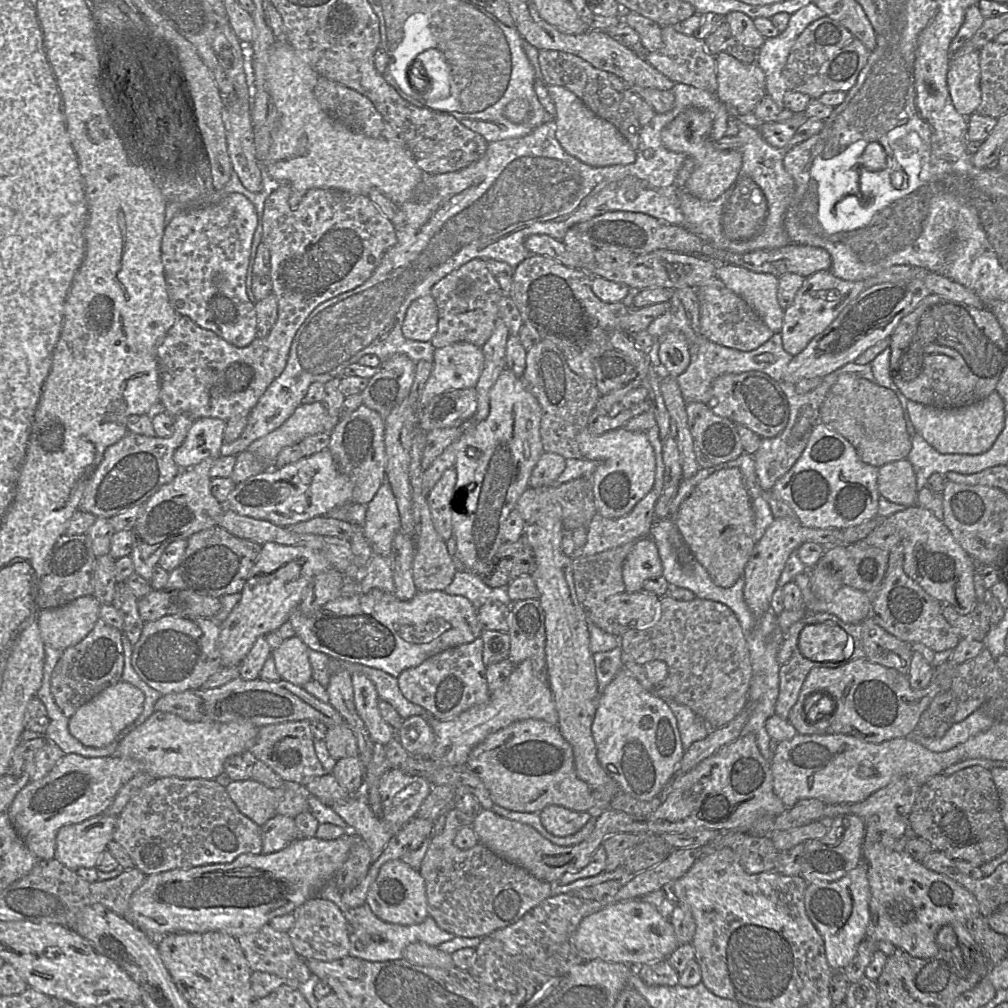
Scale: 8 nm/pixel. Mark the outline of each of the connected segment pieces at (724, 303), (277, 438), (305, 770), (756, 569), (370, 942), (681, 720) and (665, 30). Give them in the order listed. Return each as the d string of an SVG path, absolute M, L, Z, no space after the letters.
M715 277L700 285L697 293L700 305L700 333L710 341L740 351L751 351L774 335L757 312L742 297L728 289L720 278Z
M321 402L299 405L294 413L277 429L251 443L247 451L251 452L265 467L273 469L279 452L294 444L299 444L304 438L318 433L330 433L340 418L331 416Z
M306 720L289 721L262 726L259 728L258 735L249 751L285 782L302 784L311 777L324 776L328 773L315 753L315 738L309 722Z
M797 517L774 518L761 539L756 543L744 568L744 600L754 617L760 618L770 609L772 595L777 588L778 579L791 553L806 543L815 542L824 547L841 543L841 529L809 528L803 526Z
M334 879L328 881L321 888L317 897L334 902L346 918L350 926L350 950L348 956L351 957L369 962L399 960L403 959L403 951L409 944L423 942L430 946L437 947L456 937L454 934L441 929L430 916L419 924L403 926L384 922L371 911L367 904L350 908L343 902Z
M664 699L677 720L677 726L683 744L687 750L694 742L707 737L711 728L689 707L677 703L674 699Z
M671 25L662 27L662 46L654 52L645 53L644 58L674 83L686 84L713 94L717 91L716 59L707 51L704 40L679 33Z

